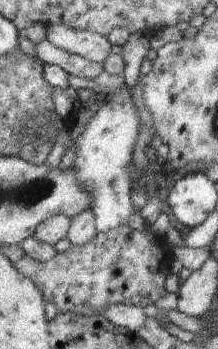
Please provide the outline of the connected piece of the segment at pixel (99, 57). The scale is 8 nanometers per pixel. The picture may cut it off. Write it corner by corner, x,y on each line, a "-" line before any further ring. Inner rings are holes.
62,23
48,25
46,38
56,47
68,51
74,55
80,55
92,63
103,65
112,53
112,45
109,41
92,31
78,31
70,29

